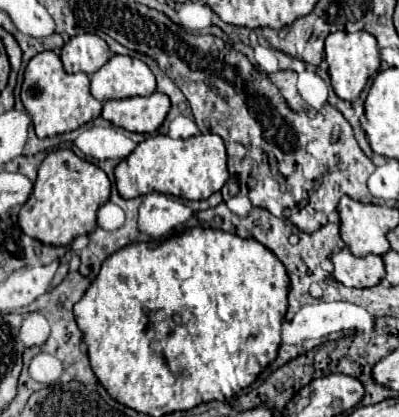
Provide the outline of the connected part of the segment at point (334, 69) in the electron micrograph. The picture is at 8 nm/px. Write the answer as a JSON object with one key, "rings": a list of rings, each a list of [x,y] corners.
{"rings":[[[367,31],[329,33],[325,39],[325,61],[329,63],[329,75],[331,75],[333,91],[337,93],[337,97],[341,97],[345,101],[355,101],[359,97],[363,87],[367,85],[367,79],[379,71],[379,63],[381,63],[377,41]]]}

